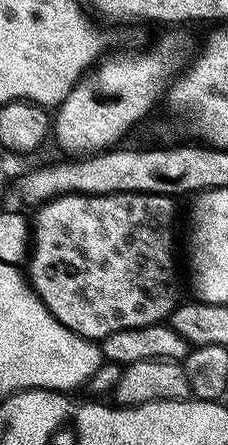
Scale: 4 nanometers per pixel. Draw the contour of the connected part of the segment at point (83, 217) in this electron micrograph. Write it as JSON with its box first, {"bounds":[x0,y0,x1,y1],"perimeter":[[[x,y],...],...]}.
{"bounds":[25,192,180,342],"perimeter":[[[78,192],[68,196],[54,196],[44,204],[34,209],[33,239],[29,244],[29,259],[25,264],[25,272],[29,277],[32,290],[39,296],[53,314],[53,318],[63,323],[69,330],[75,331],[86,339],[102,342],[109,334],[117,334],[117,330],[140,328],[150,324],[162,324],[170,317],[176,304],[180,303],[179,272],[175,269],[175,204],[176,201],[169,196],[153,194],[152,192],[118,192],[117,194],[97,194],[86,196]]]}

